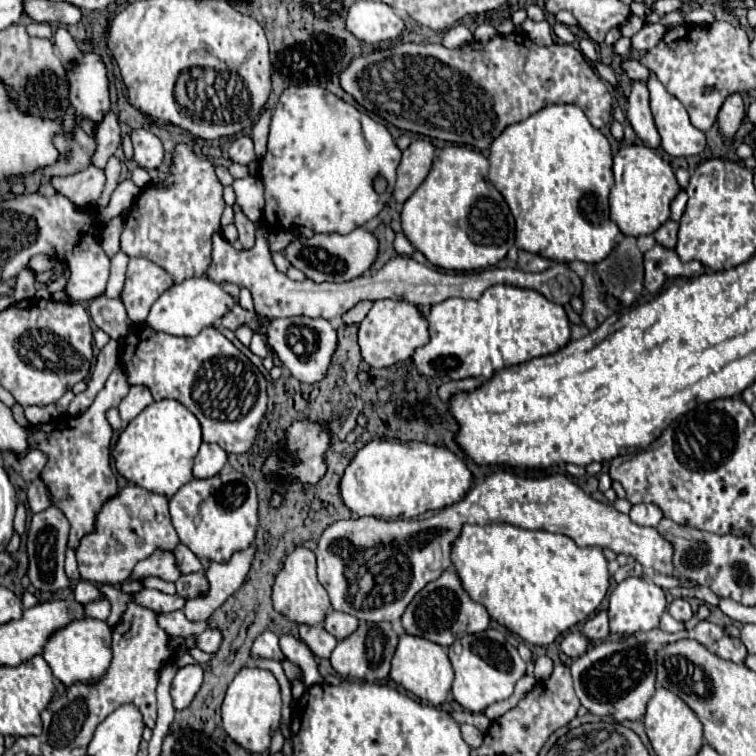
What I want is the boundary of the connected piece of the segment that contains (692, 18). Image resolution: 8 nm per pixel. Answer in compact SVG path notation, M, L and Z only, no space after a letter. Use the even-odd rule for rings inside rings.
M696 8L696 10L688 12L688 14L684 16L684 20L686 20L688 24L700 24L700 26L704 26L704 24L712 22L712 12L708 12L708 10L704 10L704 8Z

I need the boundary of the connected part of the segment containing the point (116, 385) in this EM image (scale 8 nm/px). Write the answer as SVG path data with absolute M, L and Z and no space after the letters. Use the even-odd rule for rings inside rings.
M122 366L108 376L104 388L96 394L92 406L82 416L60 416L54 422L30 428L30 446L48 454L48 462L40 474L48 486L54 506L58 506L70 520L70 540L68 546L76 550L80 540L96 530L96 516L102 506L118 494L118 482L110 468L110 440L112 428L106 422L106 410L118 406L128 394L130 384L124 378Z

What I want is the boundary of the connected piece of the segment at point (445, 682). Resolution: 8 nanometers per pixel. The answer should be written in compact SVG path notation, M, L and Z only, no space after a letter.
M402 634L400 642L396 646L396 654L392 658L392 670L390 670L390 678L406 688L408 692L416 694L418 698L440 706L446 702L448 694L450 694L450 686L454 680L454 672L452 672L452 664L448 660L448 650L444 650L440 644L430 642L426 638L420 636L412 636L412 634Z

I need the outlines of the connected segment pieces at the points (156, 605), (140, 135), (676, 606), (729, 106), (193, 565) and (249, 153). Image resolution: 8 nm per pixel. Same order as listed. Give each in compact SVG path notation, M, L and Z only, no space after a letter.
M142 590L132 594L136 598L136 602L140 602L142 606L148 606L156 612L172 612L172 610L182 610L182 606L186 604L186 600L182 596L168 596L162 594L158 590Z
M144 128L132 130L132 144L134 144L134 162L146 170L156 170L164 160L162 142Z
M676 598L676 600L670 604L668 612L670 612L676 620L682 620L682 622L686 622L686 620L690 620L690 618L694 616L692 606L690 606L688 600L684 600L684 598Z
M732 94L724 100L724 106L720 108L718 114L718 128L720 128L720 136L724 140L732 140L734 134L738 132L738 128L742 126L742 120L746 116L746 108L742 102L740 94Z
M178 544L172 552L176 556L176 562L180 566L180 572L184 572L184 574L202 572L202 564L200 564L200 560L196 558L196 554L190 548L186 548L184 544Z
M238 136L232 146L230 146L230 160L238 162L238 164L250 164L256 160L256 152L254 152L254 142L250 136Z

